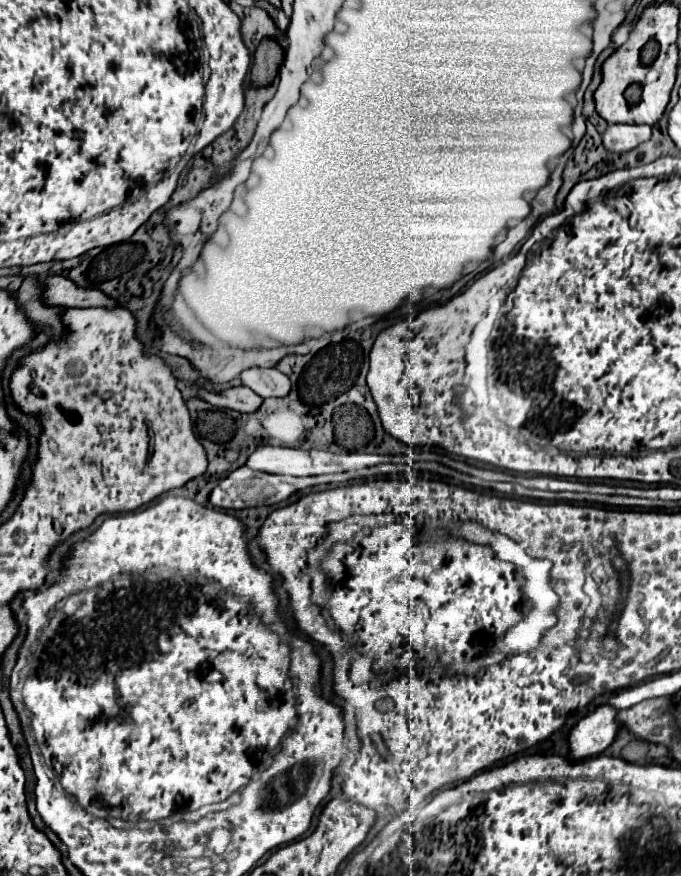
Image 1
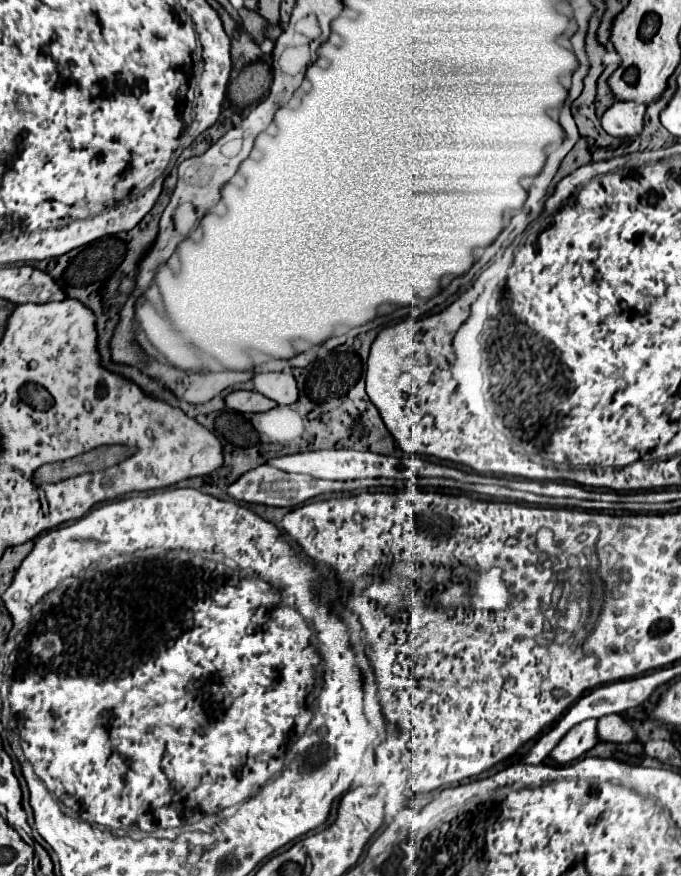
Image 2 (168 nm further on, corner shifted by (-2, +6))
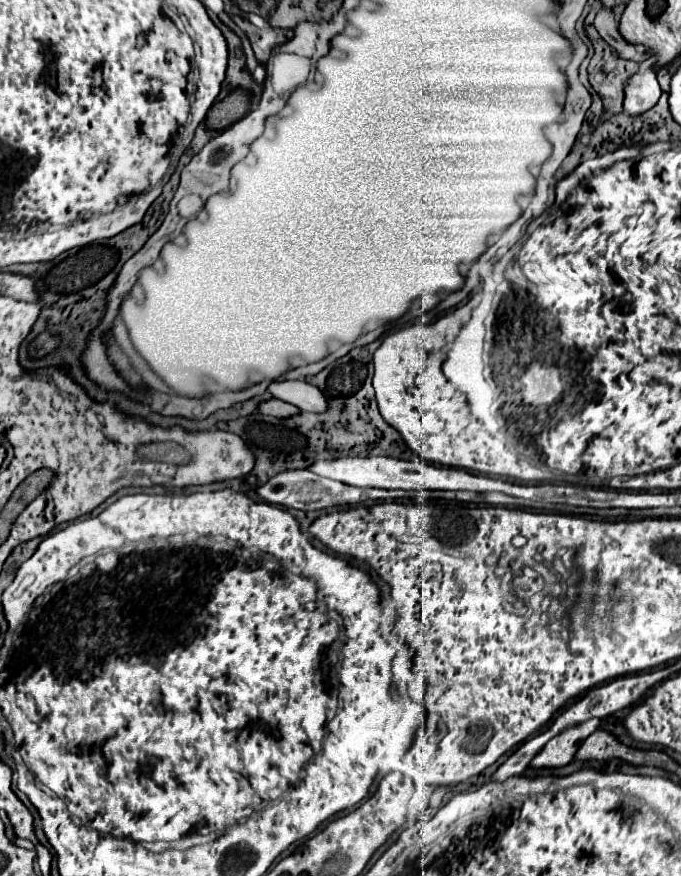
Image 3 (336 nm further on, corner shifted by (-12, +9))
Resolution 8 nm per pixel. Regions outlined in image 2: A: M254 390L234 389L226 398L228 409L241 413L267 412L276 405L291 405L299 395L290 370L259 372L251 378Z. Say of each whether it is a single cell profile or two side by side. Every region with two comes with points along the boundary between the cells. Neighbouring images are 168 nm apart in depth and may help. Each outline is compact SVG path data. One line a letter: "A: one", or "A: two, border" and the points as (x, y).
A: two, border (254, 389), (266, 396), (277, 404)

